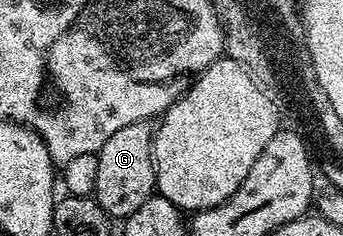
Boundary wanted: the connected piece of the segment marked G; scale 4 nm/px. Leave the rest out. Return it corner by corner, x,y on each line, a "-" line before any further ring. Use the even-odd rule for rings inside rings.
148,122
126,124
126,128
118,128
106,144
96,154
98,160
98,184
95,199
99,206
113,220
123,220
130,212
142,208
148,198
153,197
156,190
156,165
152,159
152,139
154,130

